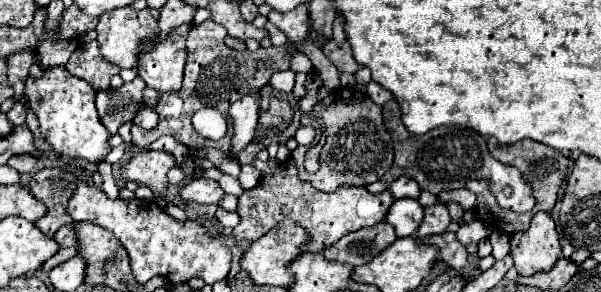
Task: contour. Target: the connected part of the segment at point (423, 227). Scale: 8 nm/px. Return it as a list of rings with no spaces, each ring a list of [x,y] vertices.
[[[435,203],[425,207],[425,215],[423,215],[423,223],[417,229],[417,237],[429,237],[429,235],[437,235],[437,233],[445,233],[447,225],[451,223],[447,205],[443,203]]]

